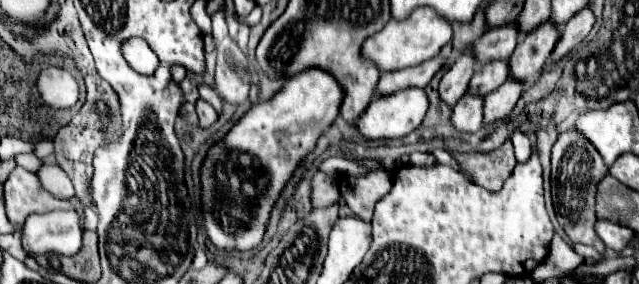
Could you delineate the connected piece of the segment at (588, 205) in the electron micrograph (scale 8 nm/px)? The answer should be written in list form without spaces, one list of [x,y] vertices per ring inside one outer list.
[[[567,130],[559,136],[559,140],[553,146],[551,154],[551,188],[553,188],[553,206],[557,214],[557,222],[565,230],[571,242],[581,242],[587,246],[593,246],[599,254],[605,250],[603,242],[595,234],[595,186],[599,184],[599,178],[607,172],[607,166],[603,166],[603,160],[599,158],[599,152],[583,138],[575,134],[575,130]]]

